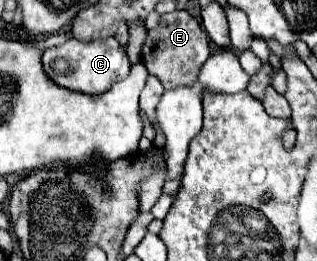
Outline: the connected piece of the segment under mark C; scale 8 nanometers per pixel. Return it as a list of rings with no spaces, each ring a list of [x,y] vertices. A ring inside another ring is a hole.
[[[72,38],[64,42],[62,46],[48,48],[42,54],[42,66],[54,84],[66,90],[76,90],[76,92],[90,94],[90,96],[104,94],[106,90],[110,90],[114,82],[126,78],[130,70],[126,50],[122,44],[118,44],[116,38],[104,38],[104,40],[92,40],[92,42],[80,42]]]

